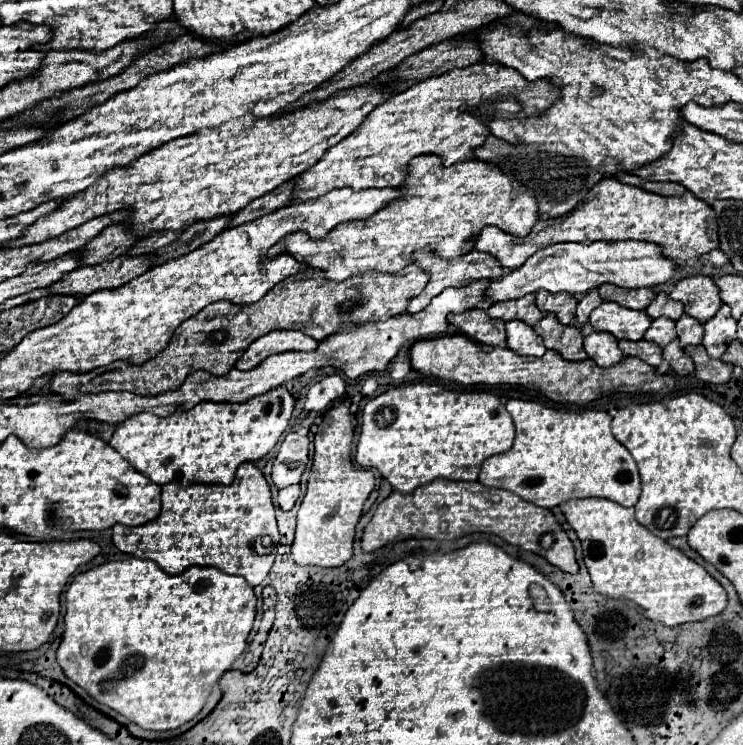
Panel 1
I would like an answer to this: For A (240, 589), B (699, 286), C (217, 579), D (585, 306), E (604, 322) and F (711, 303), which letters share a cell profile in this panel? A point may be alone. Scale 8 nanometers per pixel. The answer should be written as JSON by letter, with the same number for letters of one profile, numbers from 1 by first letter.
{"A":1,"B":2,"C":1,"D":3,"E":4,"F":2}

